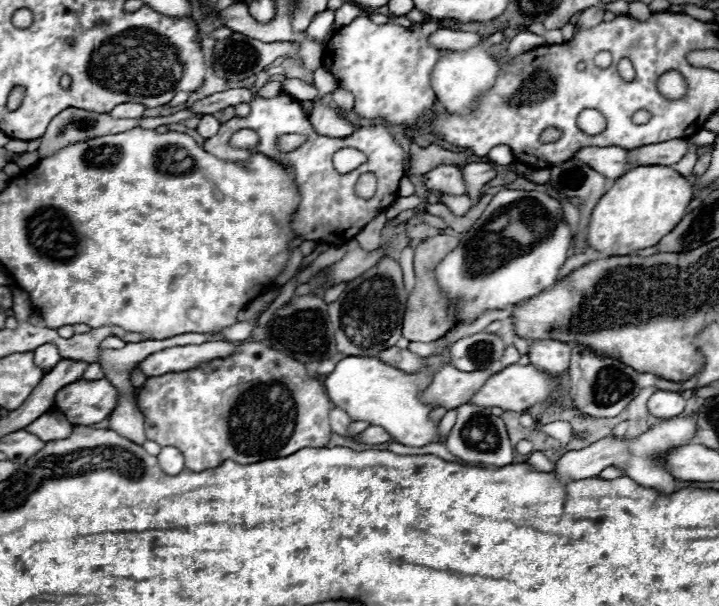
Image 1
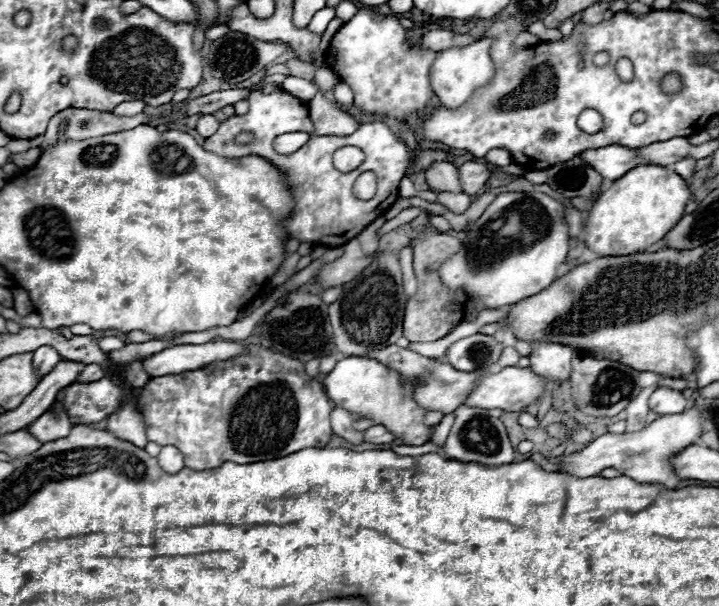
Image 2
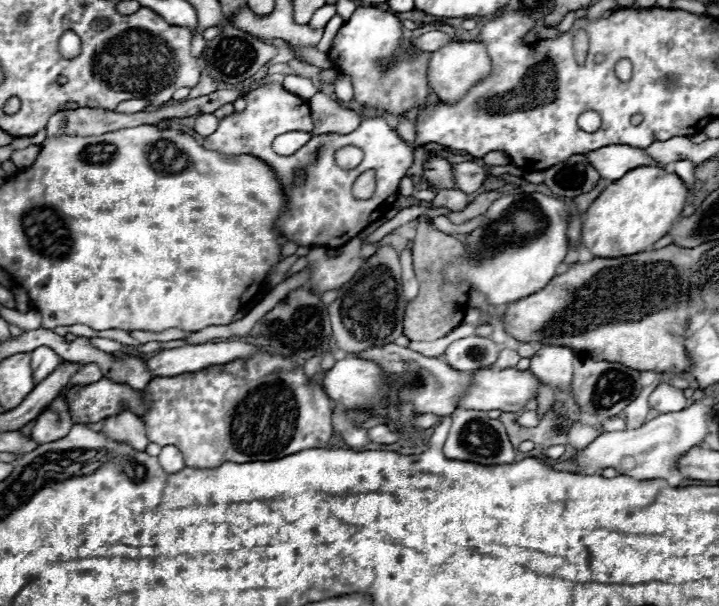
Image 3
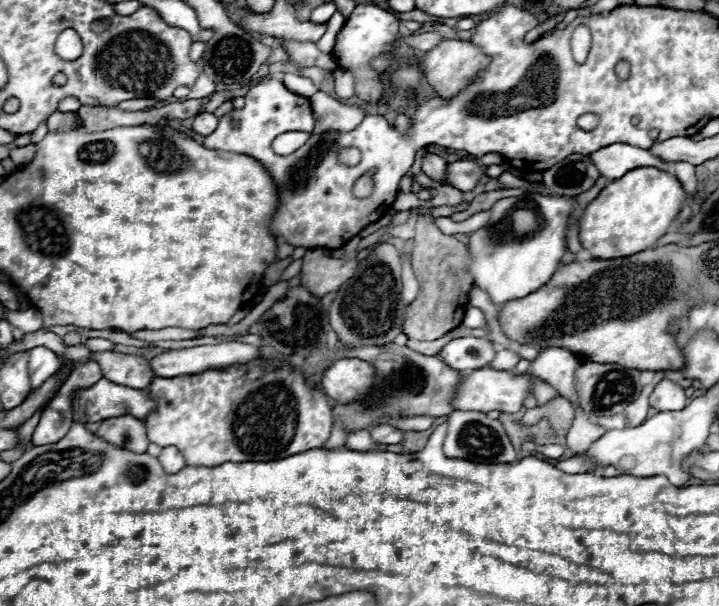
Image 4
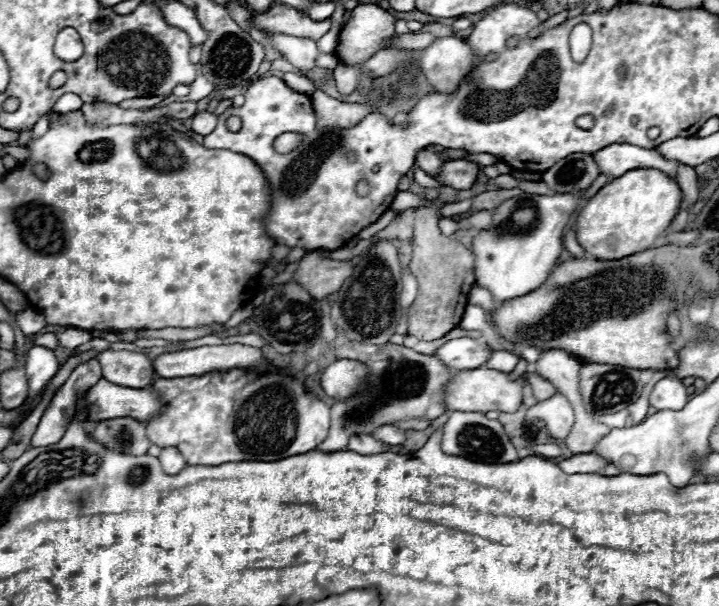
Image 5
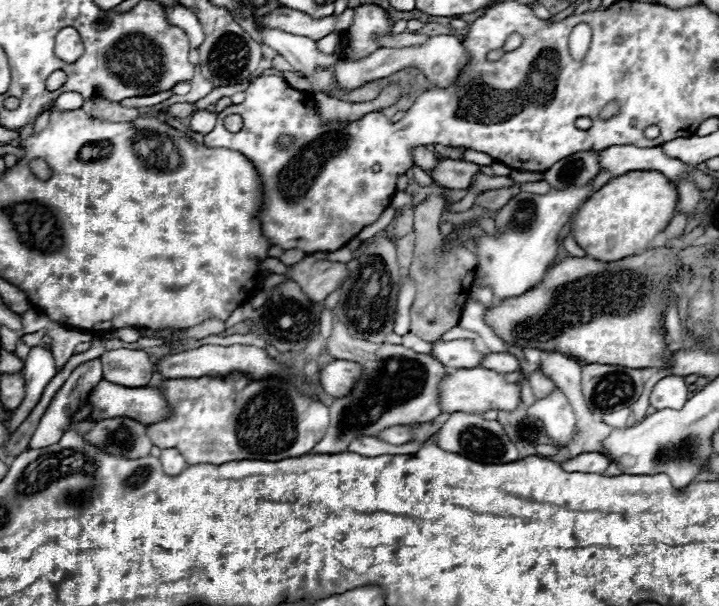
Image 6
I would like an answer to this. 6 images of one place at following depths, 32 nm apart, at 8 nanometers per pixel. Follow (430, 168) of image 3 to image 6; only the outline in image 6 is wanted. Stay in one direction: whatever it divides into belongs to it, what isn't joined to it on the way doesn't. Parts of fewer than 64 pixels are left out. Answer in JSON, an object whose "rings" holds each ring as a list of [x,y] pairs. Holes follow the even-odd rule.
{"rings":[[[420,146],[420,148],[416,148],[416,150],[414,150],[414,164],[416,164],[416,166],[420,166],[422,170],[430,172],[430,170],[434,170],[434,168],[436,168],[436,164],[438,164],[438,156],[436,156],[434,152],[426,150],[424,146]]]}

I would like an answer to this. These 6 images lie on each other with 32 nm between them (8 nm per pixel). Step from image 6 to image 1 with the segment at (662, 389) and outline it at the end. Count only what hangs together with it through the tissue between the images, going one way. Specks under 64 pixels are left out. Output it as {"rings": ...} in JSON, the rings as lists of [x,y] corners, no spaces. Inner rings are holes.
{"rings":[[[658,390],[648,400],[648,412],[658,420],[666,420],[672,416],[680,416],[684,412],[684,404],[686,400],[678,392]]]}

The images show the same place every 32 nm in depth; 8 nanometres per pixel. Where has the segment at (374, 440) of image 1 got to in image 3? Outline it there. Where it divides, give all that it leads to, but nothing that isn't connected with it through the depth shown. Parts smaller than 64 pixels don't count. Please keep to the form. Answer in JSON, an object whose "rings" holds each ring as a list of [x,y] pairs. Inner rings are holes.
{"rings":[[[378,424],[378,426],[374,426],[374,428],[368,430],[368,438],[370,438],[370,442],[376,442],[376,444],[392,444],[392,442],[400,440],[400,434],[392,432],[384,424]]]}

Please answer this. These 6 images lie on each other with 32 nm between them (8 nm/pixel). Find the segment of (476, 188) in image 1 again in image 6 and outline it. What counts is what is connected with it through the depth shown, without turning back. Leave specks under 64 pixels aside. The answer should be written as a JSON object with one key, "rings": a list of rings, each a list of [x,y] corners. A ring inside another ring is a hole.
{"rings":[[[440,160],[436,170],[428,172],[428,174],[440,186],[444,186],[444,188],[466,190],[478,170],[480,170],[480,166],[472,164],[472,162],[464,162],[464,160]]]}

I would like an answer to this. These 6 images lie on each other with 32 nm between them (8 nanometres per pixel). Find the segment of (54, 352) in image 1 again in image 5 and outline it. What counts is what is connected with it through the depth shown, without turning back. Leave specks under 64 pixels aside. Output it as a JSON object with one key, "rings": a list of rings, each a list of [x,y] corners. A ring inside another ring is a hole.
{"rings":[[[32,346],[28,350],[28,362],[26,362],[26,374],[28,374],[28,386],[30,386],[28,398],[32,398],[32,394],[40,394],[44,384],[58,372],[58,368],[60,364],[52,350],[44,346]]]}

